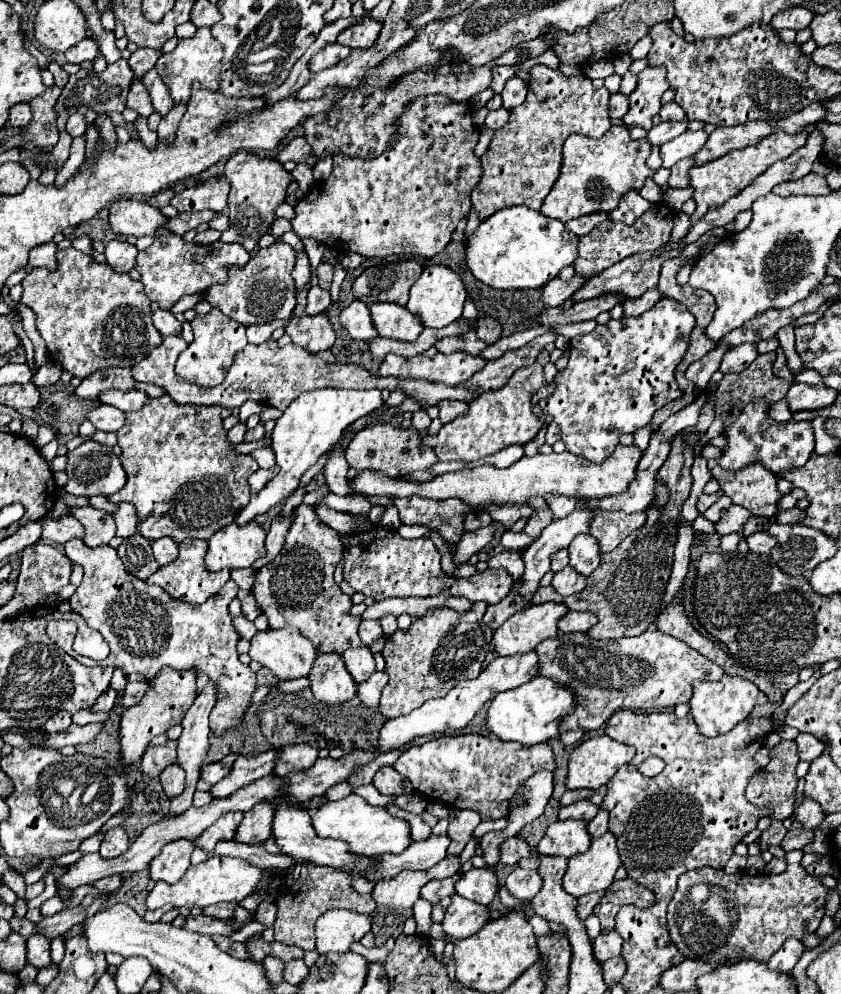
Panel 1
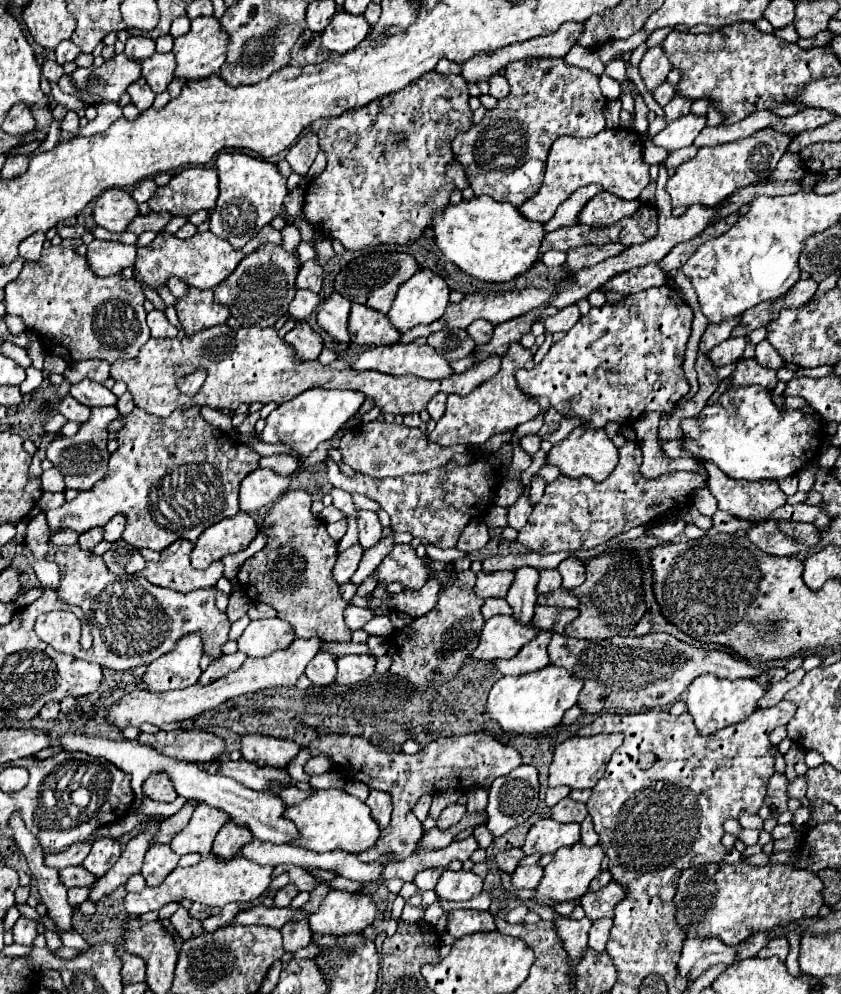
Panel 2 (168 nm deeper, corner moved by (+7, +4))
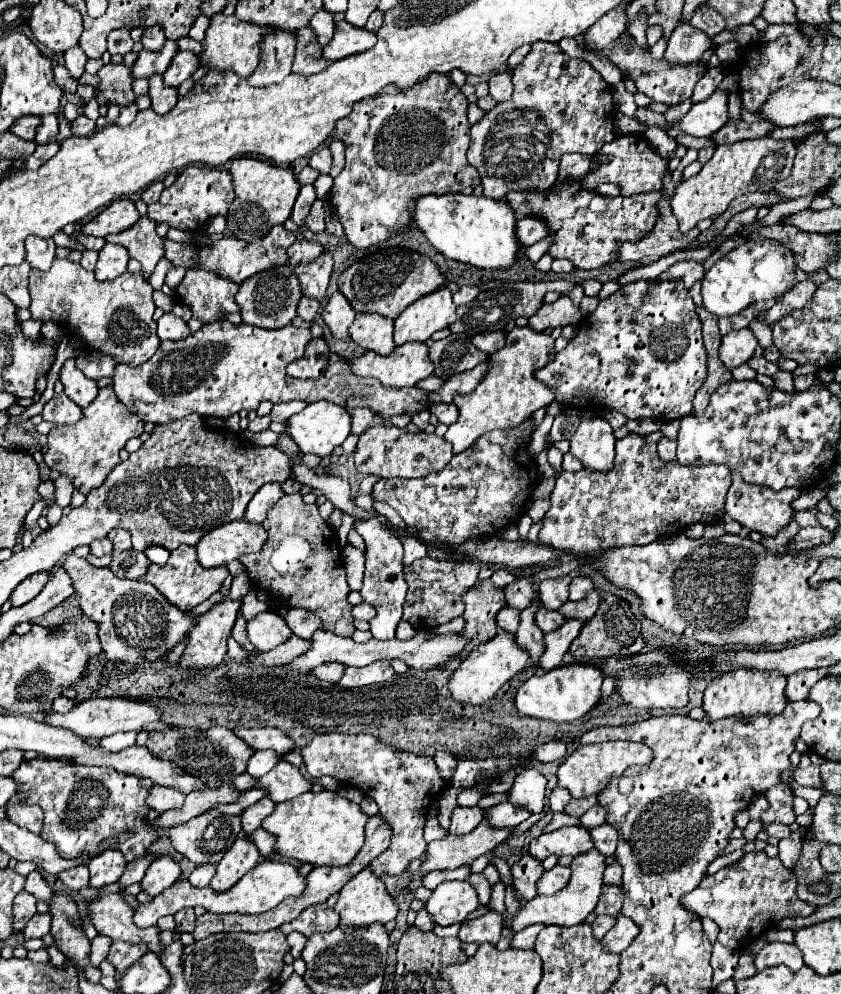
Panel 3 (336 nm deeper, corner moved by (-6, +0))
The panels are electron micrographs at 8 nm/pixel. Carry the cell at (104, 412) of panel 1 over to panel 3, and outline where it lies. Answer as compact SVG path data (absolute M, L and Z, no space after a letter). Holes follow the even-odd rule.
M57 394L43 406L43 420L53 424L75 424L81 420L81 408L65 394Z

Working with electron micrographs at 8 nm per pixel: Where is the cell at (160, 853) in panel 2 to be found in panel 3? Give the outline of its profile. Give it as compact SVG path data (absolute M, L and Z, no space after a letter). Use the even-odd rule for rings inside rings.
M157 858L145 872L141 880L141 890L149 896L159 896L165 888L173 886L181 876L181 868L173 862L173 858Z

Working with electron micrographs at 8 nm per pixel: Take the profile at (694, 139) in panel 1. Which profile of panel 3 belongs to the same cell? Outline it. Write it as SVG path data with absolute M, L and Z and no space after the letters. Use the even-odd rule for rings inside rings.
M715 90L709 98L703 102L693 104L689 114L681 118L681 124L677 128L670 128L667 133L671 138L676 138L679 134L691 134L691 136L711 136L719 128L725 126L729 120L729 110L727 110L727 92Z

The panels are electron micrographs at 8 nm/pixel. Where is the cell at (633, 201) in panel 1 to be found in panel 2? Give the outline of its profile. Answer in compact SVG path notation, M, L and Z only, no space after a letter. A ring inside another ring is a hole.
M608 192L596 194L580 212L578 222L588 226L610 226L622 218L632 216L638 210L638 200L620 200L618 196L612 196Z

